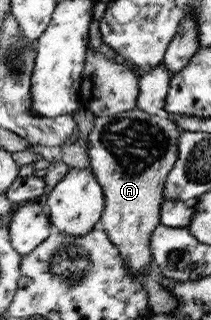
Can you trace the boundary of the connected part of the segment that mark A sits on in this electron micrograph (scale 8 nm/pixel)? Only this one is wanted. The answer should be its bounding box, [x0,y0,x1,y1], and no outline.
[86,107,182,279]

